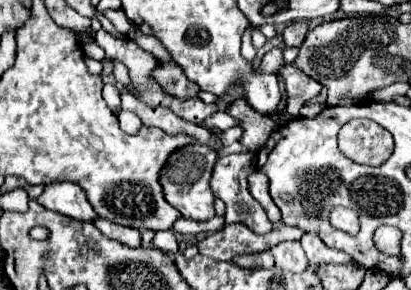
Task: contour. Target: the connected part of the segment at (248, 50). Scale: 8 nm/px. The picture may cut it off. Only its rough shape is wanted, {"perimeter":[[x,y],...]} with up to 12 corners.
{"perimeter":[[250,25],[242,36],[242,56],[246,60],[256,58],[256,50],[252,46]]}

